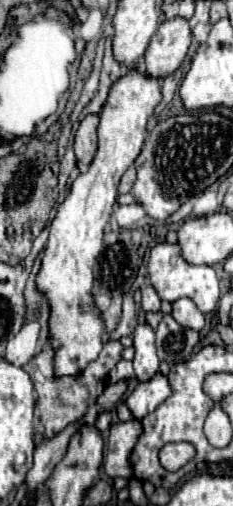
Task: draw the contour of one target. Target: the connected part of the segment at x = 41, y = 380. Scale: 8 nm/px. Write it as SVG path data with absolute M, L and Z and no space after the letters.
M107 339L103 343L103 351L99 353L99 357L95 361L91 361L79 375L67 375L67 377L57 377L55 375L55 349L53 347L43 349L37 357L33 357L23 367L29 373L29 377L33 381L33 387L37 391L39 409L41 409L41 423L45 427L45 437L47 439L53 439L55 435L59 435L59 431L63 431L67 425L79 421L89 411L89 407L103 393L109 371L121 359L121 349L123 349L123 345L119 341Z

